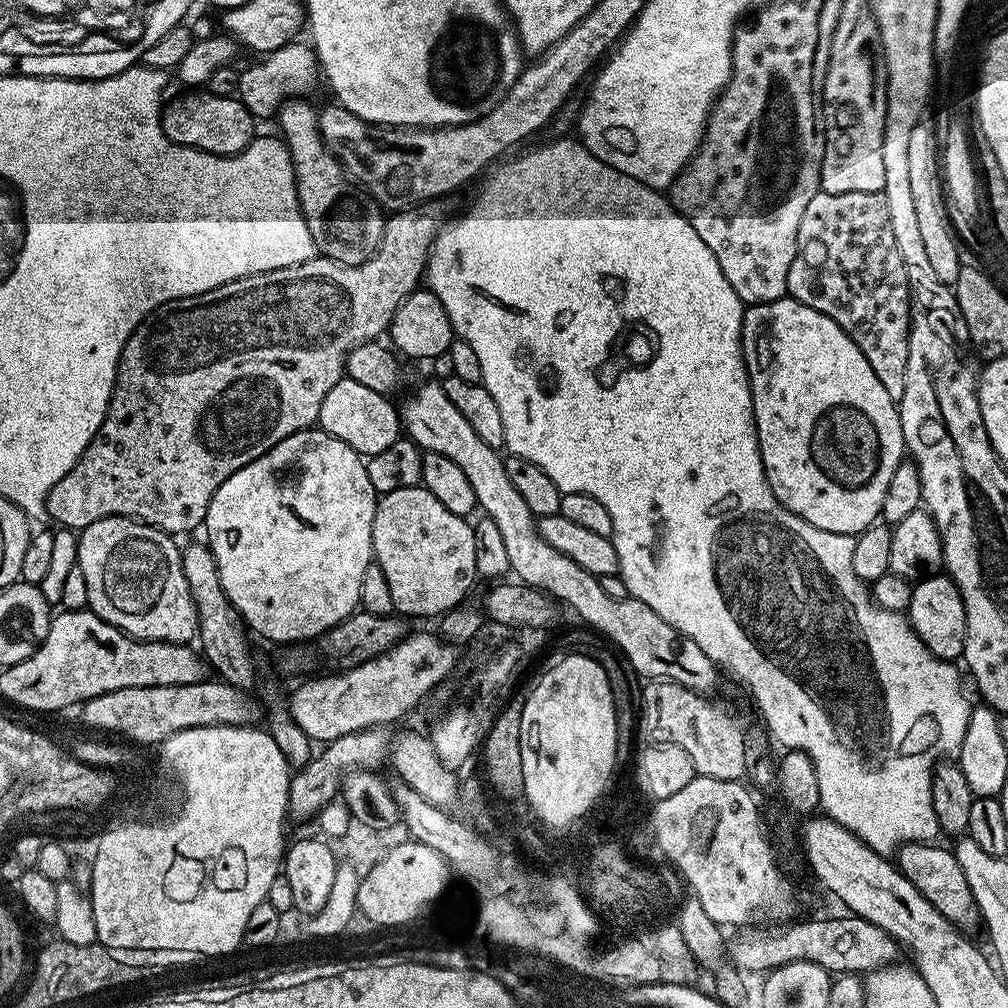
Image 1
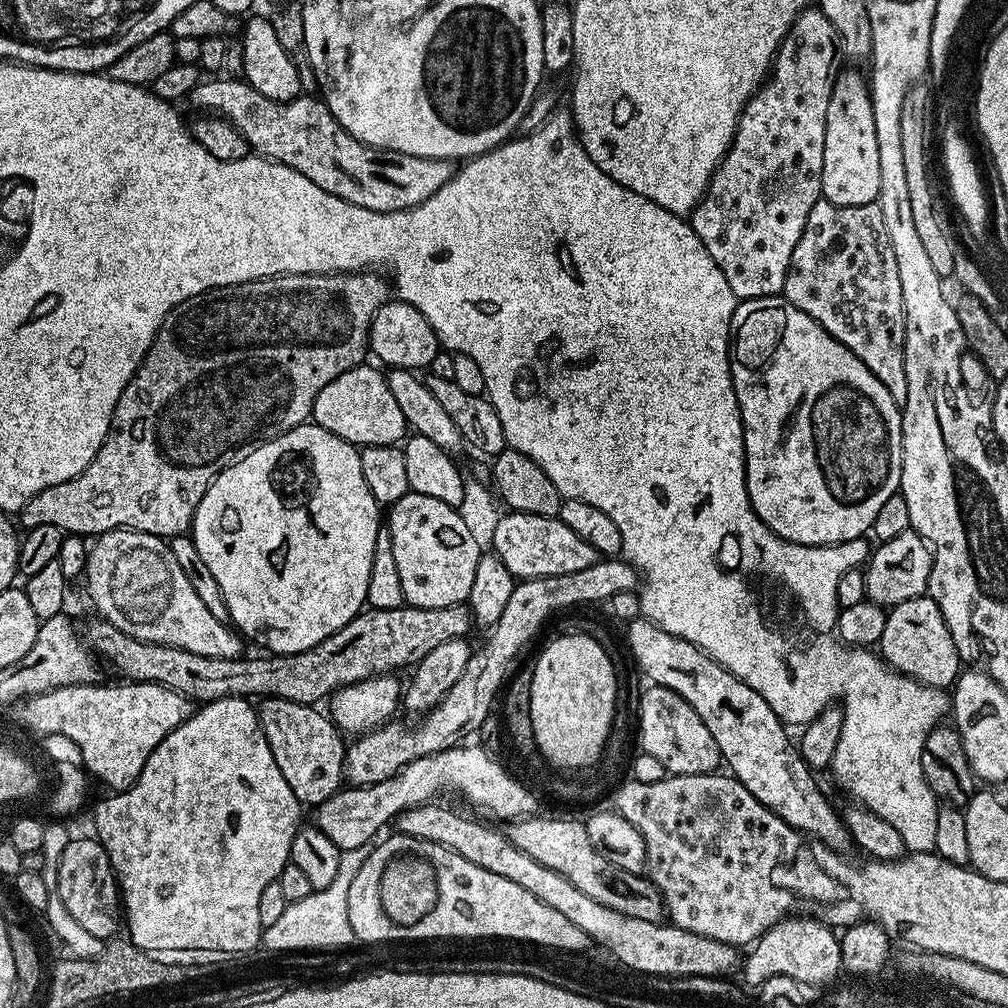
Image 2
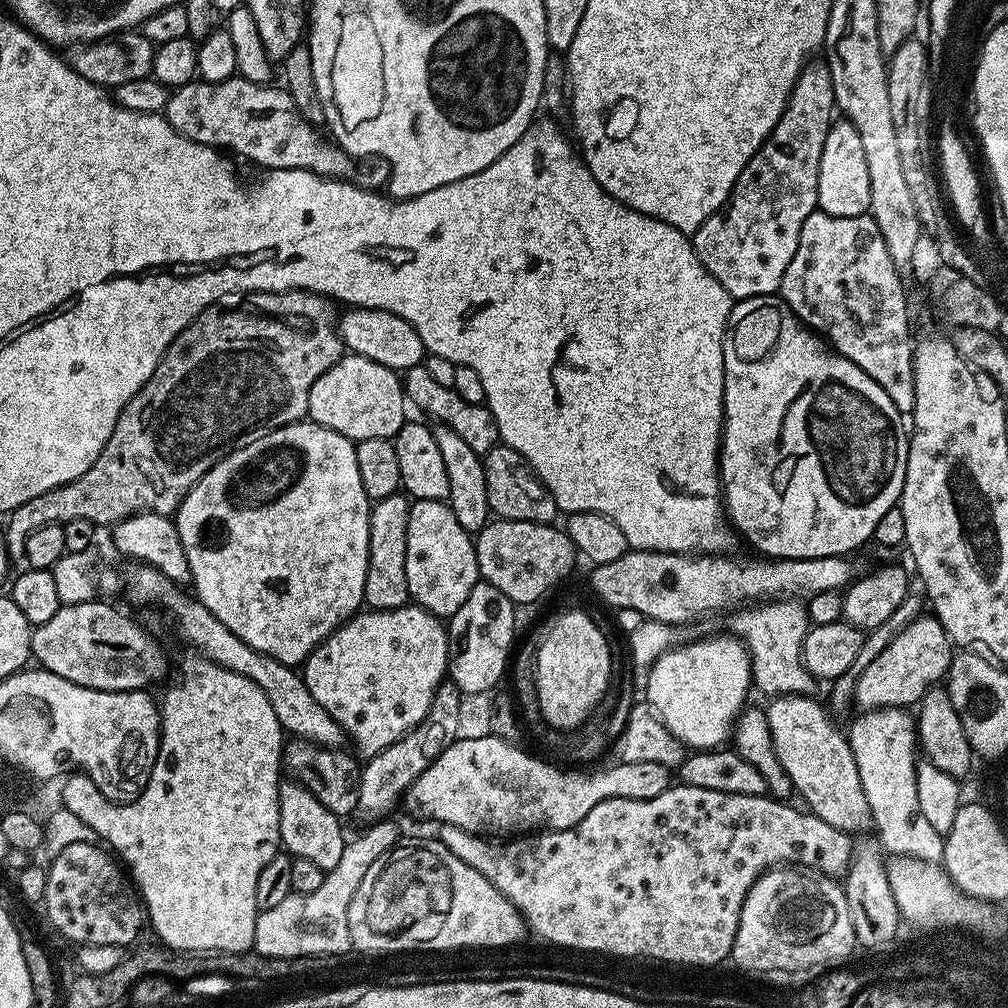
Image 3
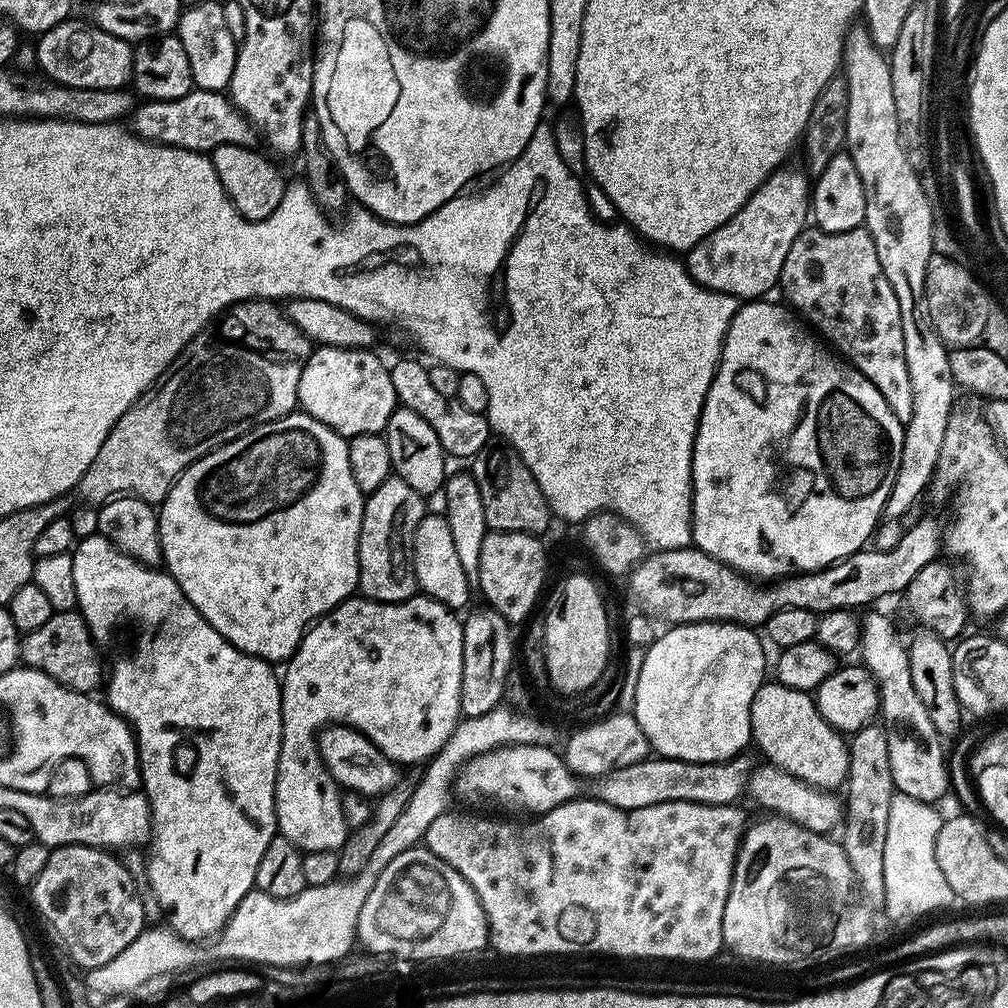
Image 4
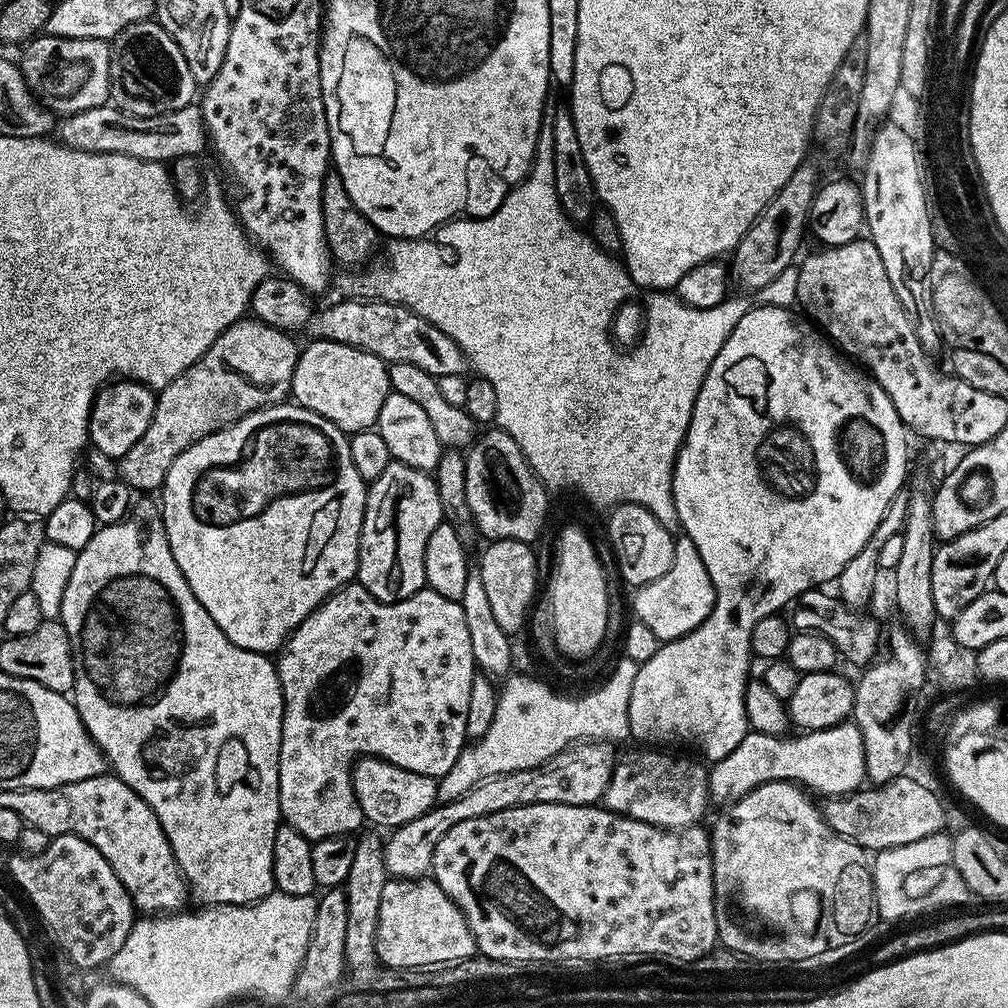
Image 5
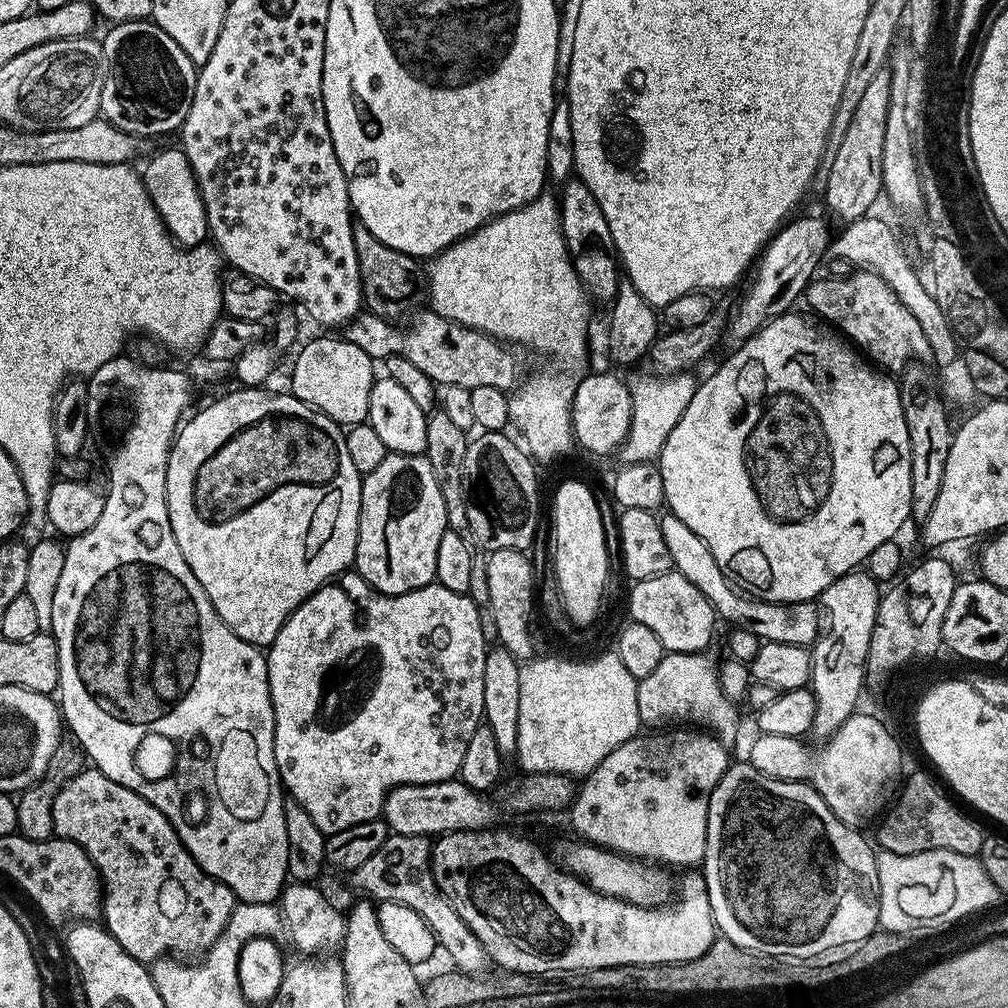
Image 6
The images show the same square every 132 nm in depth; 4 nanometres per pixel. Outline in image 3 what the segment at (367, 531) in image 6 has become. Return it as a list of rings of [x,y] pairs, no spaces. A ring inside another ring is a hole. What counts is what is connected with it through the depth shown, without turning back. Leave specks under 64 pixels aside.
[[[397,494],[382,498],[371,505],[370,546],[368,547],[368,573],[364,587],[364,604],[372,610],[402,608],[409,603],[406,586],[406,522],[410,500],[407,495]]]

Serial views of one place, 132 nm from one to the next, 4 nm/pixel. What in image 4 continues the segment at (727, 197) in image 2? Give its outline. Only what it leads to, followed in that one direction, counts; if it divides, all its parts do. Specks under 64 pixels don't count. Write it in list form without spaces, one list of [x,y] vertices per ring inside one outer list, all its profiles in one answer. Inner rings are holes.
[[[781,166],[771,172],[766,182],[762,182],[762,186],[754,190],[754,194],[742,206],[742,210],[738,210],[738,214],[730,218],[730,222],[706,234],[702,242],[698,242],[686,253],[686,267],[694,282],[711,292],[725,292],[728,296],[737,297],[744,302],[767,297],[767,292],[779,285],[786,254],[790,254],[794,238],[798,238],[798,234],[804,231],[810,220],[810,176],[803,167],[788,167]]]

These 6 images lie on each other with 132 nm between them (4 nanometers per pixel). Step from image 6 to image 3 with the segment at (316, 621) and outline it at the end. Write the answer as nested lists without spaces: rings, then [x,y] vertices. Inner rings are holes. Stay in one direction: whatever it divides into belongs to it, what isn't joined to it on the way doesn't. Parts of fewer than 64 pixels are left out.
[[[405,606],[402,608],[385,608],[383,610],[364,610],[359,614],[347,619],[335,632],[325,636],[313,652],[308,655],[308,659],[302,665],[302,675],[310,694],[319,702],[326,711],[332,713],[345,730],[345,733],[352,732],[384,732],[382,738],[384,744],[398,742],[411,730],[417,728],[426,718],[430,710],[430,702],[434,702],[434,694],[438,686],[445,683],[446,673],[449,671],[449,629],[442,623],[441,617],[433,616],[425,608],[419,606]],[[284,782],[280,785],[280,843],[285,853],[295,858],[306,858],[326,870],[338,866],[346,835],[340,829],[341,817],[335,816],[310,790],[295,782]]]

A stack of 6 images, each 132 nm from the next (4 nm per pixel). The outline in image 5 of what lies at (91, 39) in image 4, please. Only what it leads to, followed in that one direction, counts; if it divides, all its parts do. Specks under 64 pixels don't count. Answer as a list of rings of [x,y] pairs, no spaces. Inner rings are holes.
[[[41,34],[24,50],[24,61],[19,61],[18,64],[24,74],[24,81],[28,83],[33,96],[57,117],[63,118],[75,112],[109,103],[108,87],[112,57],[109,41]]]

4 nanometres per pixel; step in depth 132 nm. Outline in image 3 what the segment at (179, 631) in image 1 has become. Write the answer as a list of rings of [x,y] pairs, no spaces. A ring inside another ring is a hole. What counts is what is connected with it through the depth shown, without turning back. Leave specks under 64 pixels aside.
[[[149,564],[132,566],[125,576],[122,576],[122,588],[128,591],[128,596],[136,604],[161,604],[172,615],[176,628],[193,644],[195,651],[206,660],[212,660],[226,670],[234,670],[234,674],[242,674],[242,678],[250,678],[266,694],[270,706],[274,706],[274,714],[278,718],[280,727],[289,737],[309,740],[321,748],[340,748],[346,733],[342,725],[332,717],[332,713],[325,710],[310,694],[303,675],[293,665],[283,664],[269,656],[263,656],[254,650],[238,634],[234,634],[210,610],[206,610],[203,602],[195,595],[186,593],[177,585],[171,584],[161,572],[154,570]]]

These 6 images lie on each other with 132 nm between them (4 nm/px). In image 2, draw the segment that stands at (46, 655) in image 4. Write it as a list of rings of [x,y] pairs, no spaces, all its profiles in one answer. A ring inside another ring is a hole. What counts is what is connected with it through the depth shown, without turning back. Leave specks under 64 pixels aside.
[[[467,603],[441,608],[374,608],[361,611],[359,616],[346,622],[346,626],[318,642],[318,646],[289,656],[273,655],[268,658],[272,660],[244,660],[243,655],[210,658],[206,654],[194,654],[174,646],[147,644],[145,640],[126,635],[103,618],[96,618],[89,626],[86,643],[101,661],[109,660],[124,675],[121,677],[125,681],[161,684],[200,706],[227,696],[280,696],[290,702],[316,706],[323,696],[324,699],[331,697],[340,688],[372,676],[395,673],[395,668],[404,668],[407,664],[419,664],[426,654],[430,654],[430,650],[434,650],[434,646],[467,637],[472,626],[473,613]]]

